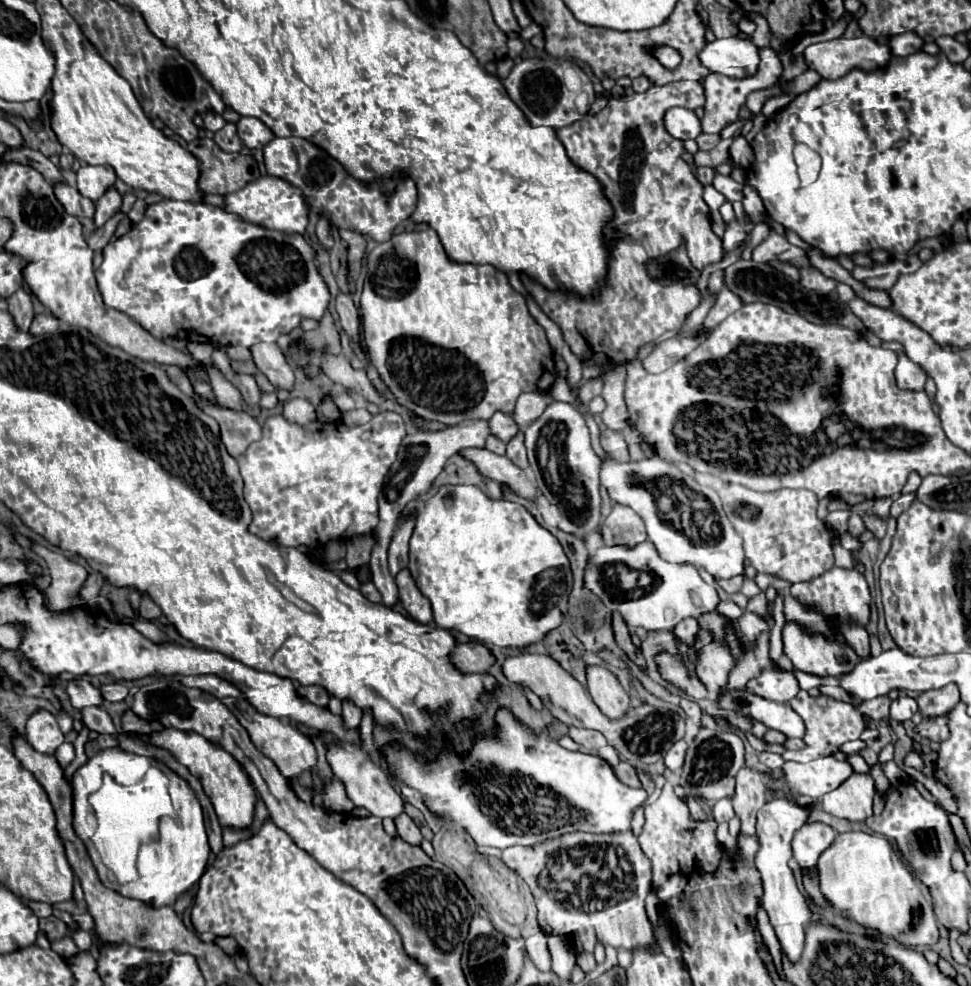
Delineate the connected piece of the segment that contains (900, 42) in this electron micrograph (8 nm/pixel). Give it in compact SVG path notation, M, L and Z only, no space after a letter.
M904 32L902 36L890 38L890 50L894 56L910 56L916 52L922 52L924 40L914 32Z

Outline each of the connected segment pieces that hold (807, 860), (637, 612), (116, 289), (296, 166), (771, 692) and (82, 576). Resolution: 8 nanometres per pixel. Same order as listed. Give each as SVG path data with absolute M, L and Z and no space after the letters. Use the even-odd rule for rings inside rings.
M820 822L804 824L794 836L794 844L792 844L794 858L806 872L816 874L816 864L820 854L832 846L834 838L836 838L836 832L826 824L820 824Z
M642 542L636 548L622 548L622 546L602 546L596 556L590 560L588 570L586 570L586 588L590 588L596 596L602 598L602 602L610 608L610 610L618 610L622 614L622 618L626 620L626 624L630 628L646 628L646 630L674 630L674 626L688 618L688 616L702 616L706 612L712 612L712 608L720 602L714 586L706 584L702 580L702 576L698 574L698 568L692 564L672 564L666 562L658 550L654 548L652 542ZM610 564L624 564L630 570L638 570L638 572L648 572L652 576L652 584L642 590L642 596L638 598L630 598L630 600L614 600L610 592L606 592L604 584L598 582L596 578L596 568L604 570Z
M162 200L156 202L152 206L148 206L146 216L142 222L134 224L132 230L128 234L124 234L122 238L110 242L104 248L104 260L100 264L100 268L96 270L96 282L98 282L98 290L104 298L104 304L124 312L126 316L130 316L132 320L136 320L142 328L146 328L154 338L180 338L180 340L194 340L194 342L210 342L212 346L254 346L258 342L276 342L280 336L290 334L294 328L300 328L300 320L304 318L312 318L312 320L322 320L324 312L328 310L328 304L332 300L330 290L322 278L322 274L318 272L316 264L316 252L314 248L306 242L306 238L302 234L284 234L278 230L268 230L262 228L258 224L246 222L242 220L238 214L230 214L218 206L210 206L206 202L200 204L190 204L190 202L174 202L174 200Z
M274 138L264 148L266 172L278 176L298 186L306 196L308 204L316 210L326 212L334 226L362 232L376 242L386 242L392 238L392 230L408 220L416 208L416 184L412 180L398 182L394 196L384 196L376 182L364 184L346 174L342 164L322 152L318 146L304 138Z
M778 666L764 668L760 672L760 676L752 678L746 684L746 688L750 688L750 692L754 690L754 692L758 692L758 696L774 700L774 702L790 702L800 692L794 670L782 670Z
M34 544L34 552L38 556L42 556L50 568L52 582L44 590L46 600L50 600L50 608L54 608L56 612L58 612L58 608L70 608L72 606L70 600L78 590L82 590L82 586L88 578L88 570L80 564L70 562L66 556L52 552L40 544Z

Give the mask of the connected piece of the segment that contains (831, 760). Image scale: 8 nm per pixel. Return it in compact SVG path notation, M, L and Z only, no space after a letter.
M828 756L812 760L808 764L786 762L784 772L786 772L786 782L794 792L820 800L824 794L844 784L854 774L854 768L842 758Z

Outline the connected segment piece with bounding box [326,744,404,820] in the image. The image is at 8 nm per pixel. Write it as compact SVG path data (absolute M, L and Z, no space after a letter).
M330 746L328 748L328 754L326 754L332 770L334 770L334 776L340 778L346 786L346 792L350 796L350 800L354 802L354 806L360 806L360 808L366 808L372 816L378 816L378 818L392 818L396 820L402 812L404 812L404 800L402 796L394 790L390 778L382 772L382 768L378 766L378 762L372 760L372 756L364 750L344 750L342 746Z

